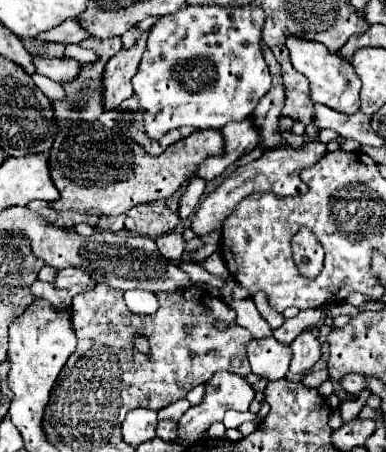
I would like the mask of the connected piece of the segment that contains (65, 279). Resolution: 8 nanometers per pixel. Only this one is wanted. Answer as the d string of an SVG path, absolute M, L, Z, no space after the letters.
M70 267L70 269L62 269L62 271L58 273L54 285L56 285L58 289L64 289L64 287L68 287L68 285L78 285L78 283L88 283L88 281L90 281L90 277L88 277L82 269Z

